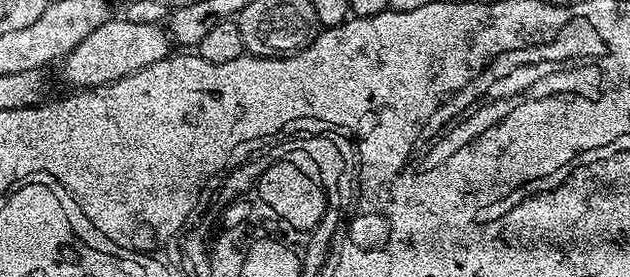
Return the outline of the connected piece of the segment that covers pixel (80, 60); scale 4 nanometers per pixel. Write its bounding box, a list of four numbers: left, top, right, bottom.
[61,17,172,88]

